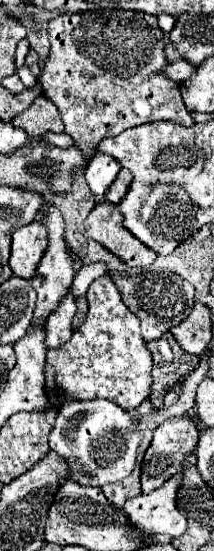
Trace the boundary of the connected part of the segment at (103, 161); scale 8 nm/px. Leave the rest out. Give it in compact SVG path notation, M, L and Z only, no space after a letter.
M105 153L93 155L93 159L85 167L85 183L89 185L97 201L105 199L105 193L111 187L111 183L115 181L119 169L121 165L111 155L105 155Z

